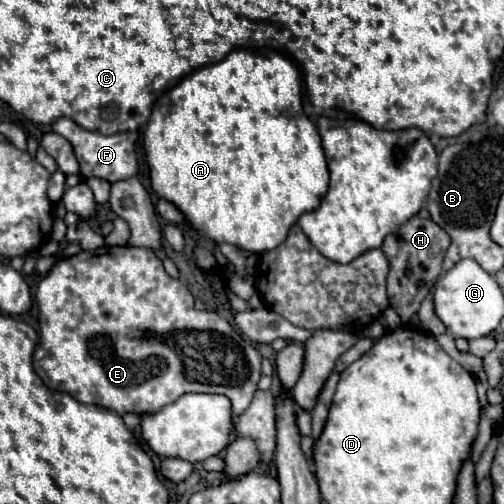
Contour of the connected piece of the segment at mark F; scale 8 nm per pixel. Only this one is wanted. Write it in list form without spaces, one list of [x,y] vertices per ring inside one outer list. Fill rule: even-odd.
[[[61,117],[53,123],[53,131],[63,135],[75,151],[75,157],[79,161],[79,171],[85,179],[89,177],[99,177],[109,183],[133,177],[137,173],[137,155],[135,155],[135,143],[137,143],[137,133],[115,133],[115,135],[101,135],[97,131],[87,131],[79,127],[75,121]]]

